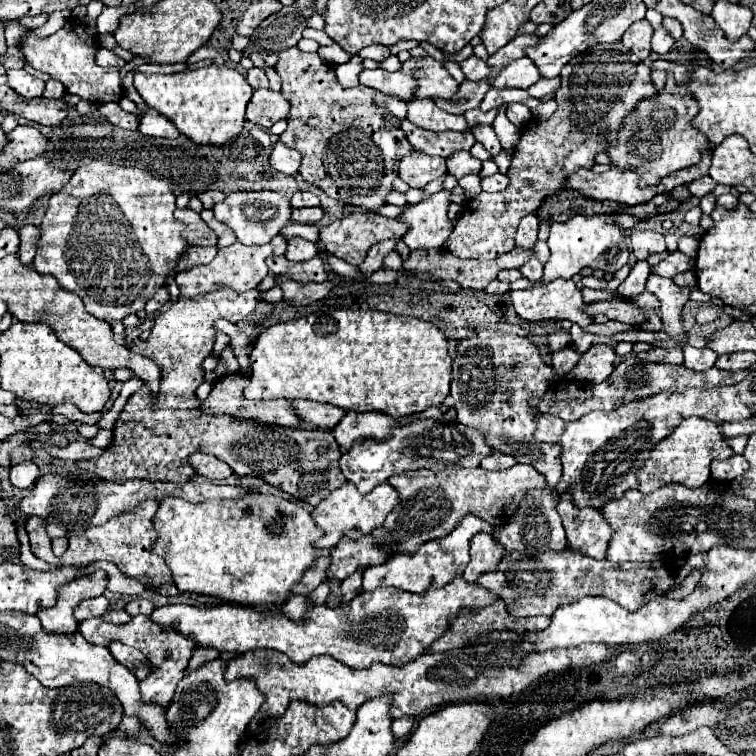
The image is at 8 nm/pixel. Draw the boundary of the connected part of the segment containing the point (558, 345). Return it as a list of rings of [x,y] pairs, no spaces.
[[[556,328],[552,334],[548,334],[548,346],[550,346],[550,350],[562,350],[564,346],[570,346],[570,342],[572,342],[572,336],[570,336],[570,332],[568,330],[564,330],[564,328]]]

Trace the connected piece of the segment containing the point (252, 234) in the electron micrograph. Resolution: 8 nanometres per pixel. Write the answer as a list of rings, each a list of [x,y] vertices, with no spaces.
[[[232,192],[222,202],[212,208],[216,220],[230,226],[236,234],[236,240],[242,244],[266,244],[270,242],[280,228],[290,220],[290,200],[278,192]]]

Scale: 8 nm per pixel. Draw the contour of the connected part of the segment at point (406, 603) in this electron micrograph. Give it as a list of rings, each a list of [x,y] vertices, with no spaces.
[[[456,576],[444,588],[430,588],[420,596],[400,588],[378,588],[374,592],[360,592],[348,604],[340,604],[336,608],[320,604],[312,608],[304,624],[296,624],[284,614],[268,616],[238,604],[168,604],[156,608],[150,620],[160,628],[178,630],[182,636],[194,640],[198,648],[216,648],[218,652],[234,654],[274,648],[296,664],[306,664],[312,656],[328,654],[350,668],[368,668],[372,662],[402,666],[416,660],[452,626],[456,614],[464,610],[478,612],[496,600],[500,600],[498,594],[482,588],[480,584],[468,584],[462,576]]]

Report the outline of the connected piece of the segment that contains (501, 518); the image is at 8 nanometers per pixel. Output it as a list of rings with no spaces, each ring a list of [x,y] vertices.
[[[517,463],[508,470],[488,472],[484,468],[460,468],[460,470],[410,470],[388,478],[388,482],[400,492],[400,504],[388,514],[386,522],[372,532],[380,546],[392,548],[392,552],[406,554],[420,548],[420,544],[448,534],[462,516],[476,514],[490,524],[504,524],[512,512],[516,512],[520,500],[532,488],[545,488],[546,481],[531,465]]]

